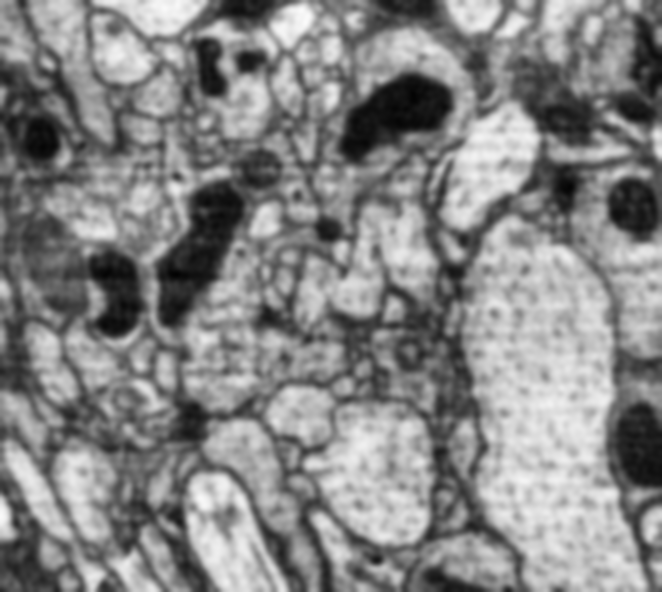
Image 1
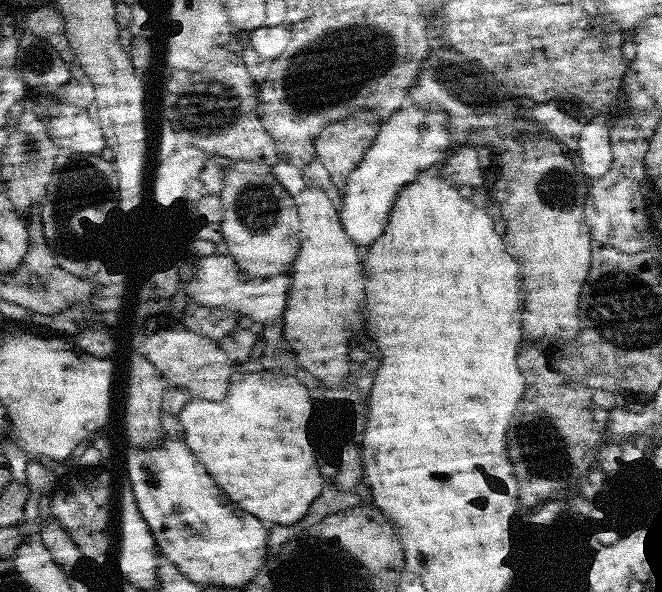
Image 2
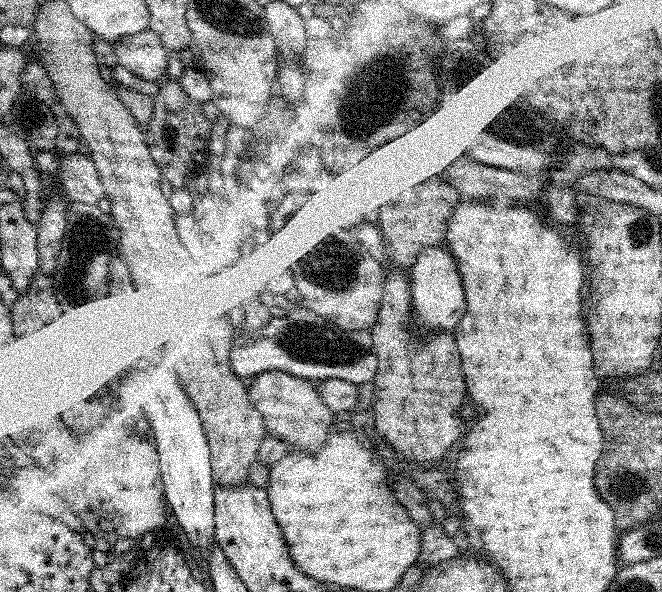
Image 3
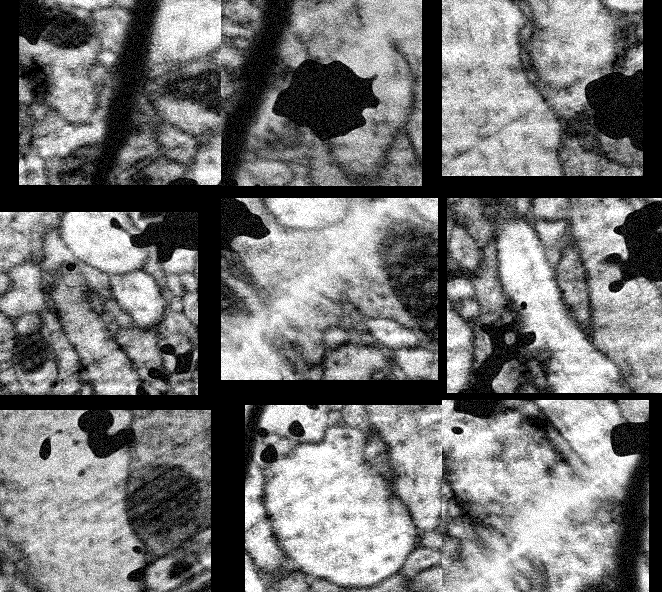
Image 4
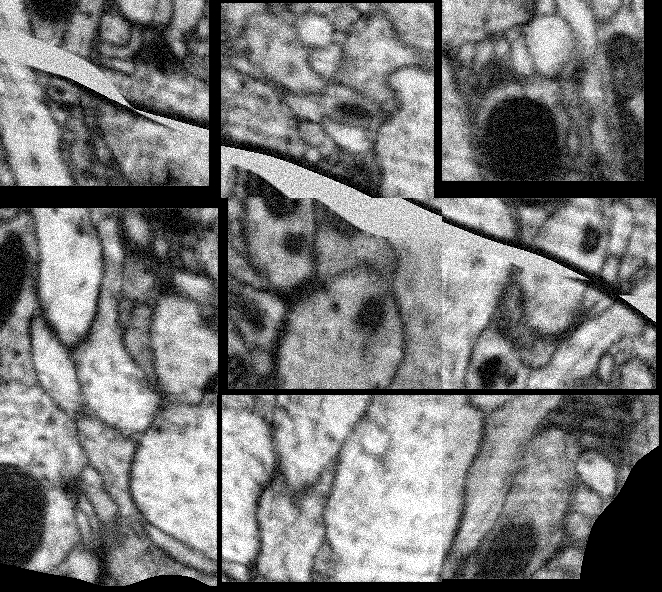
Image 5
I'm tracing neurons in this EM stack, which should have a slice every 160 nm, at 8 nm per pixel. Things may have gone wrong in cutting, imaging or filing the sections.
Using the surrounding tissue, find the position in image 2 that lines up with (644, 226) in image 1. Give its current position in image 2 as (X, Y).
(572, 217)

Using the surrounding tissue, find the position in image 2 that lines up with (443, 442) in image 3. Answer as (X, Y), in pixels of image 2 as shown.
(343, 387)

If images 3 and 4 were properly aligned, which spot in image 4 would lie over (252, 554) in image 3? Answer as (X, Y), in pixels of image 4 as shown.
(268, 542)

